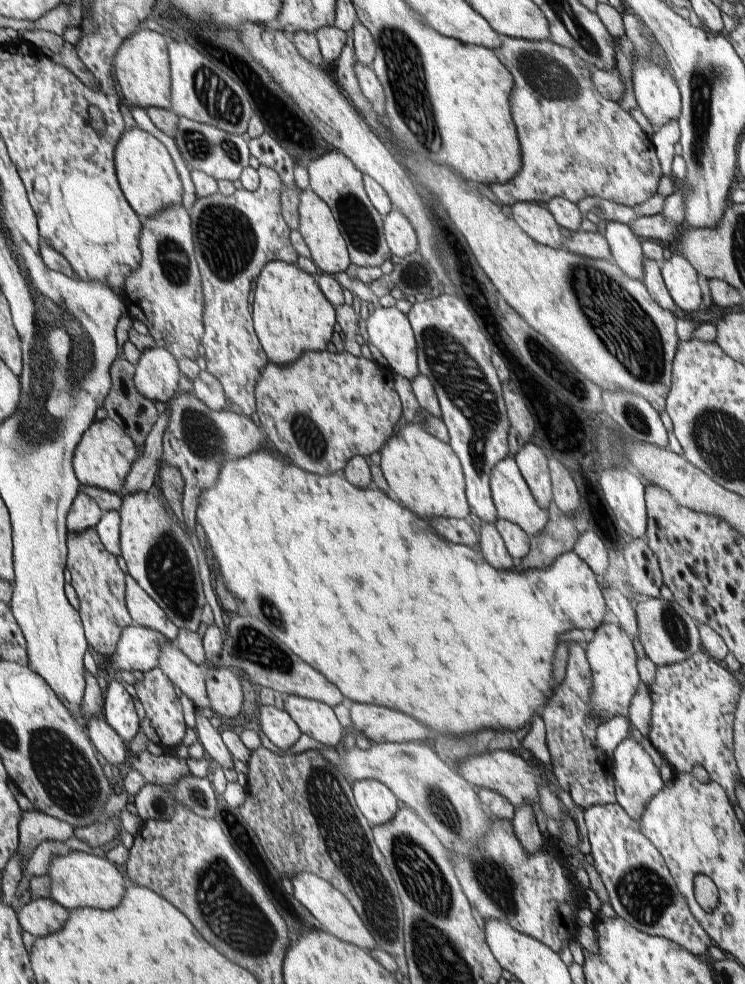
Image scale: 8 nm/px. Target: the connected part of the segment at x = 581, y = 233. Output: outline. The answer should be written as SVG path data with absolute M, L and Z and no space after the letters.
M581 228L570 239L564 239L564 248L583 257L613 261L608 241L599 231L588 232Z

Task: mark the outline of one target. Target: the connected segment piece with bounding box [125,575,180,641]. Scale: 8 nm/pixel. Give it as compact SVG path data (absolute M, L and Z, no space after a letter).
M132 575L128 576L125 583L125 599L129 601L129 609L135 624L156 629L168 641L175 641L180 634L180 629L166 616L161 605L137 583L137 580L132 578Z

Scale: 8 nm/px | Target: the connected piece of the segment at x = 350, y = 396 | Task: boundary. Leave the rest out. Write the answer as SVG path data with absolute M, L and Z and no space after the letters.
M306 351L300 359L285 365L270 361L256 386L256 403L261 428L270 444L294 465L317 475L341 474L353 456L372 456L380 451L402 416L402 404L394 390L392 374L388 374L383 366L348 351Z

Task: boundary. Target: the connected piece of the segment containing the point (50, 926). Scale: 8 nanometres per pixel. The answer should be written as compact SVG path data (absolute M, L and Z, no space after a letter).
M37 899L24 905L18 917L21 927L38 938L62 930L69 910L52 899Z

